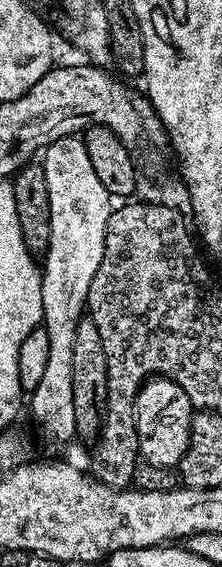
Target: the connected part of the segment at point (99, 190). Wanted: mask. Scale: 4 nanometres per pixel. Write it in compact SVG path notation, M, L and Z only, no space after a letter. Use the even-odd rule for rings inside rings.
M78 136L60 139L47 147L42 154L46 184L48 186L51 232L49 246L42 258L41 310L42 327L48 335L48 362L44 365L44 375L40 386L36 386L28 396L28 412L34 415L38 428L50 440L74 440L72 404L72 357L74 339L79 320L85 315L87 294L92 279L100 268L104 256L104 238L107 236L108 218L114 209L112 198L100 183L96 170L89 161L85 141Z

